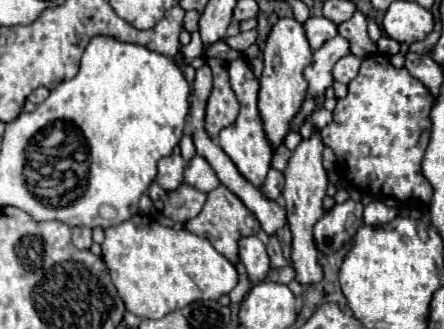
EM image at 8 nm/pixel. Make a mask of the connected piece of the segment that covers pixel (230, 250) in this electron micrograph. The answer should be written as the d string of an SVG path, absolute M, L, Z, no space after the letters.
M220 185L208 193L208 201L206 201L204 209L198 213L198 217L194 217L186 223L186 229L194 235L208 239L218 253L226 255L230 259L230 263L238 265L238 241L242 237L256 235L260 231L260 223L254 217L254 213L248 211L248 207L228 187Z

